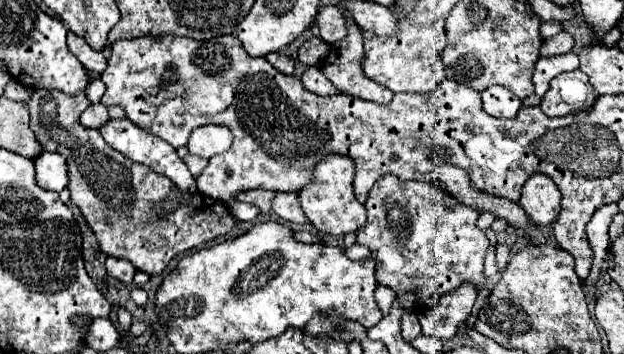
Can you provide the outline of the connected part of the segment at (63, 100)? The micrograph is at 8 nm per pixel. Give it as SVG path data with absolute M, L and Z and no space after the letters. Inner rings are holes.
M32 90L28 100L32 132L44 150L66 156L70 200L80 208L106 256L124 258L132 262L136 270L158 276L180 252L224 236L238 224L222 202L196 194L190 204L178 206L178 210L170 214L170 218L162 218L158 226L146 226L146 210L150 210L150 204L166 194L174 194L174 188L170 186L168 178L162 178L146 166L130 162L116 150L110 150L98 130L84 128L80 124L80 114L88 106L90 100L86 98L84 90L78 94L64 94L60 90ZM122 222L130 222L130 230L122 230Z

